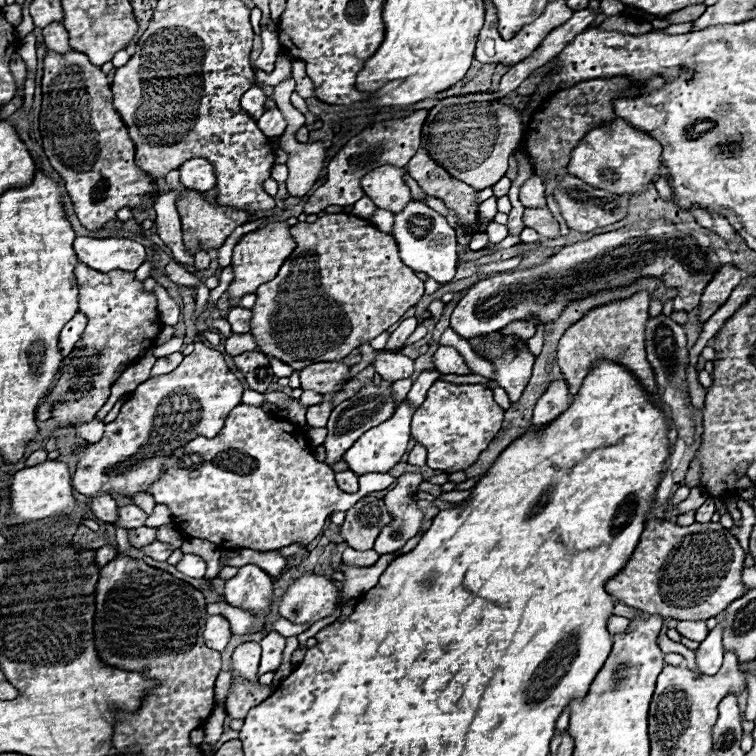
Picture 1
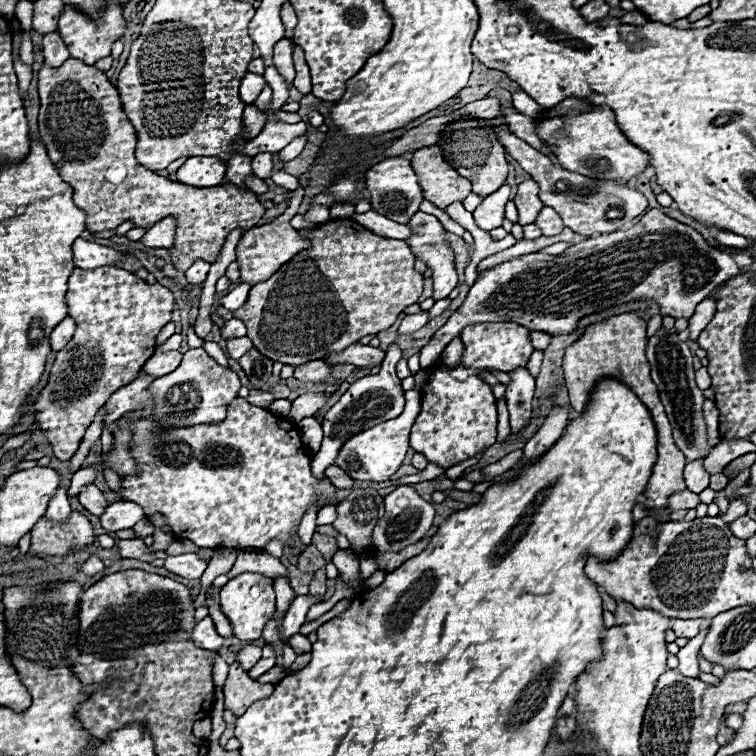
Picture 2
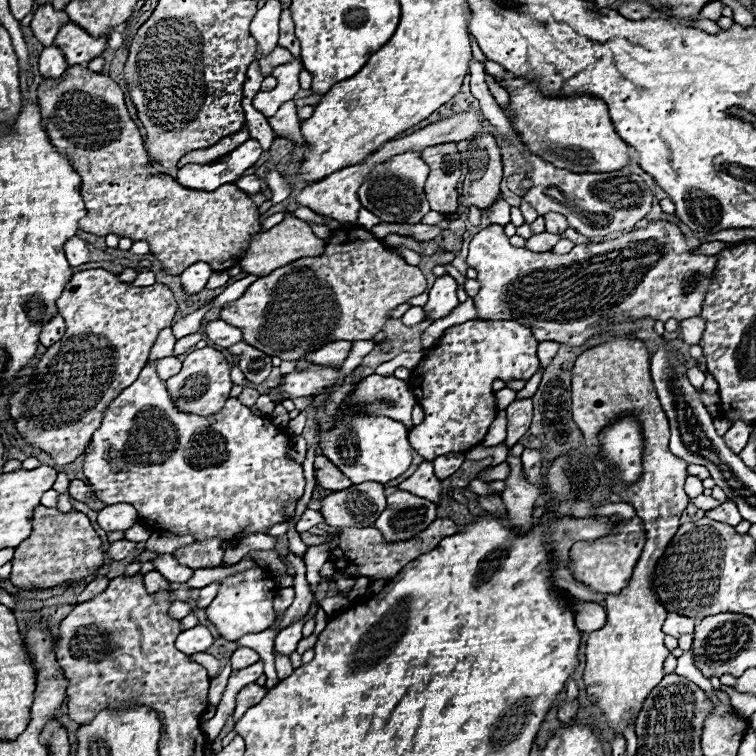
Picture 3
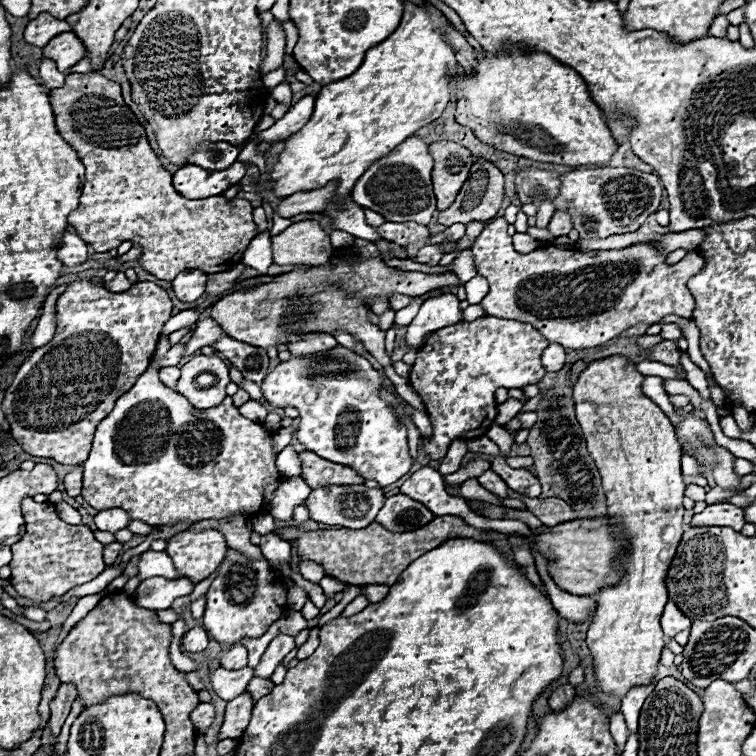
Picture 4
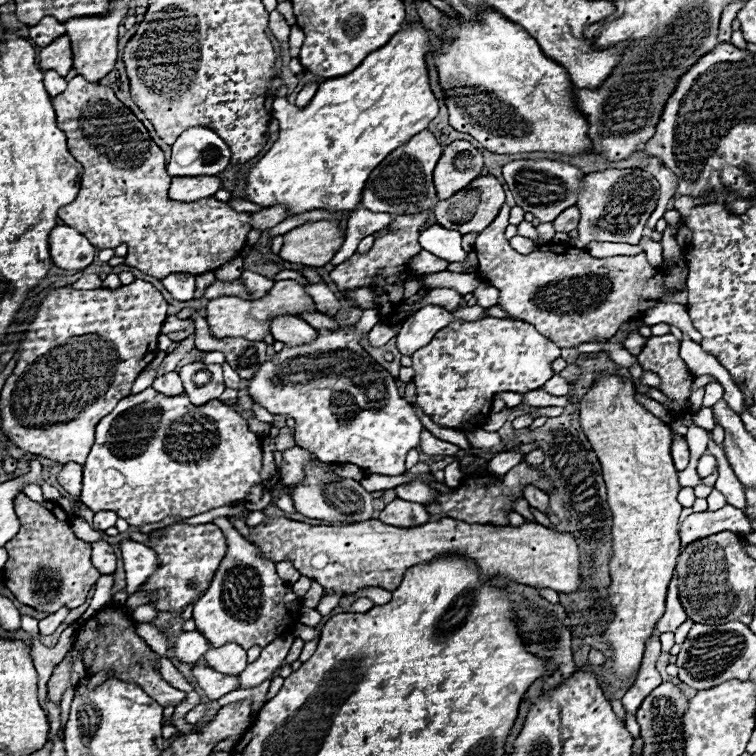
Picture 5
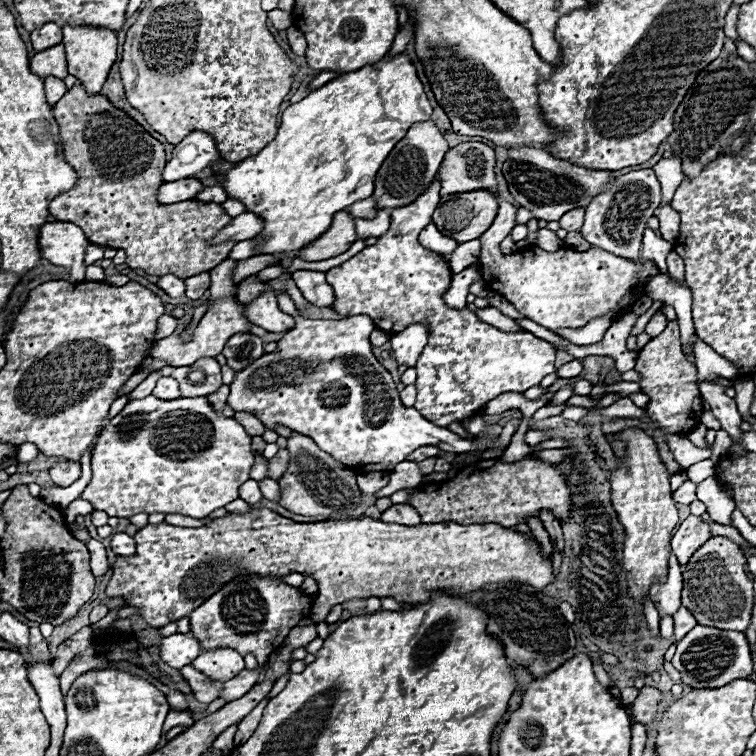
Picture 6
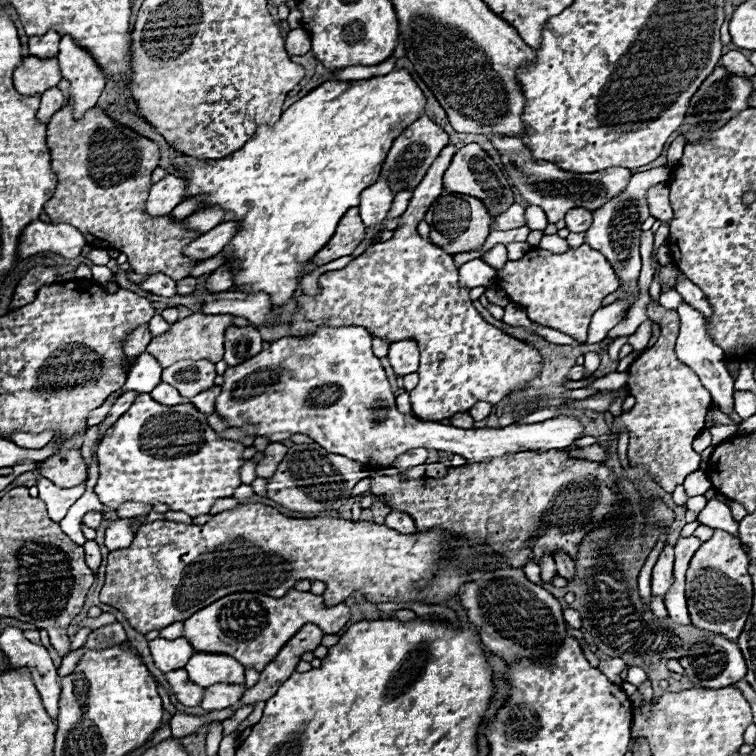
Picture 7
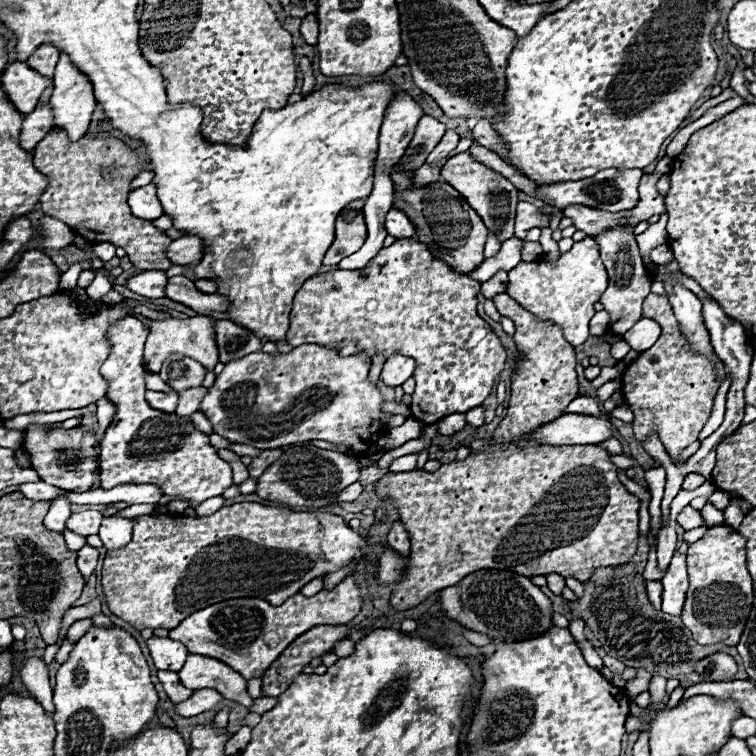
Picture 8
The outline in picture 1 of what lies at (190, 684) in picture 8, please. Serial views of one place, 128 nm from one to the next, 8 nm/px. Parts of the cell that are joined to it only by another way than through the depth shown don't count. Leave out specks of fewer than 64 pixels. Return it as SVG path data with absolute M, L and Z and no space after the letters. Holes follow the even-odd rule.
M244 642L232 654L232 672L244 676L246 680L258 682L256 668L260 662L260 644L258 642Z

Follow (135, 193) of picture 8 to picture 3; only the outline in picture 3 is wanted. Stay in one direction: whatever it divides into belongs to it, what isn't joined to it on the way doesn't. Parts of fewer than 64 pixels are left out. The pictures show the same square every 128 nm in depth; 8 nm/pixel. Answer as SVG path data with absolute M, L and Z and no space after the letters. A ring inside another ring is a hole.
M246 140L230 154L222 156L216 162L210 164L186 164L178 170L176 182L190 190L204 190L212 192L220 188L222 184L236 182L246 166L252 166L254 160L260 158L260 142L258 140Z

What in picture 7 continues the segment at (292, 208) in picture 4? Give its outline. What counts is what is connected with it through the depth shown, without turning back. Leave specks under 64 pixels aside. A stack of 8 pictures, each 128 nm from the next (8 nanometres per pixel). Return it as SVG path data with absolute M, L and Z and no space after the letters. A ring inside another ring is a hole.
M222 222L216 228L212 228L210 232L198 236L196 240L192 240L188 246L184 246L184 256L188 256L190 260L208 260L212 256L216 256L218 252L222 252L222 248L228 244L228 240L232 240L236 232L236 224L232 222Z

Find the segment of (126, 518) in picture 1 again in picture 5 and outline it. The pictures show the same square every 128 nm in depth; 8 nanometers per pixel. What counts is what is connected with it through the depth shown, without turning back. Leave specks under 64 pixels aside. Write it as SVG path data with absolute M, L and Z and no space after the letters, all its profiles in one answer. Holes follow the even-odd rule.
M96 512L94 514L94 528L96 530L108 530L116 524L118 516L114 512Z

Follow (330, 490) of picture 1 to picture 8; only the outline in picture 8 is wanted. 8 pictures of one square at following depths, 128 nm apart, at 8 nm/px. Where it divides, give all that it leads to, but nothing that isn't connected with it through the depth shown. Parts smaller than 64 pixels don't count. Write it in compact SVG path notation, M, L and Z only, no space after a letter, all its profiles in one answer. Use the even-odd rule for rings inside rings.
M134 316L116 320L106 332L110 354L100 368L100 374L108 380L106 396L116 406L116 414L100 442L100 486L156 484L164 494L186 498L190 500L190 506L194 506L212 496L220 496L232 486L232 468L218 458L208 436L198 432L186 416L180 418L148 408L144 400L146 368L142 362L146 336L148 328Z

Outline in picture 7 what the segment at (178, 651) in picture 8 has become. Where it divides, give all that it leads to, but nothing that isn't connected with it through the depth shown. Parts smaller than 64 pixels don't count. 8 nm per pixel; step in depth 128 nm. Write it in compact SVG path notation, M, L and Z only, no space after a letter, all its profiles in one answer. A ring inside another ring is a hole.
M154 638L148 642L148 646L150 646L150 654L152 654L156 666L162 672L172 672L172 670L184 668L186 662L194 654L190 642L184 638L176 638L176 640Z

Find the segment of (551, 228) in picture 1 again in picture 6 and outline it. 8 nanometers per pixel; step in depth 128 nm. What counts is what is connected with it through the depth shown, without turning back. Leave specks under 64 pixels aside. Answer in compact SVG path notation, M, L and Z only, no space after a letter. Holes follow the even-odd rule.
M574 208L574 210L566 212L560 218L560 228L568 230L568 232L580 230L582 228L582 220L584 220L584 208Z

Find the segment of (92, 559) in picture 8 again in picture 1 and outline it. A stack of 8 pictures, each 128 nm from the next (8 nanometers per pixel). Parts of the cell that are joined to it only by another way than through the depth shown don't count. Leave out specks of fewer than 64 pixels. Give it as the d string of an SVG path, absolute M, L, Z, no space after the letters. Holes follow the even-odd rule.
M152 542L150 546L144 546L144 548L140 548L146 556L150 556L150 558L154 558L154 560L160 560L160 562L164 562L170 554L172 554L172 550L168 550L168 546L166 544L162 544L162 542Z

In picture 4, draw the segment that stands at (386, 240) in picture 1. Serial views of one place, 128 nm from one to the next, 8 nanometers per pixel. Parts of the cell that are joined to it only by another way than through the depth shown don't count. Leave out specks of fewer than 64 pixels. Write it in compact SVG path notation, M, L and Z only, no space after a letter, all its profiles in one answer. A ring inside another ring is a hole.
M346 256L346 258L330 258L328 264L318 268L298 268L288 274L276 276L274 282L262 284L250 292L236 292L230 296L224 296L212 306L210 318L218 322L218 326L228 332L230 338L270 348L288 344L288 332L336 332L344 330L356 338L360 338L370 354L376 356L376 360L386 368L386 376L390 370L390 382L394 384L400 398L404 398L414 410L424 410L422 398L414 392L408 378L398 376L392 370L390 358L384 348L384 332L368 322L370 308L366 300L376 296L394 296L394 294L406 294L406 296L422 296L436 288L452 288L452 286L464 286L464 282L456 274L424 274L424 272L398 272L394 268L386 268L382 258L368 258L362 260L358 256Z

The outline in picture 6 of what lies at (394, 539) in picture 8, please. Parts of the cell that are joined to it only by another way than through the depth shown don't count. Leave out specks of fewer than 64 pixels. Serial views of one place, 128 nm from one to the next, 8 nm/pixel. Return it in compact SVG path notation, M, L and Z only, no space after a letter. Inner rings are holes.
M394 504L382 514L382 522L392 522L392 524L402 524L402 526L416 526L420 524L418 512L408 506L408 504Z

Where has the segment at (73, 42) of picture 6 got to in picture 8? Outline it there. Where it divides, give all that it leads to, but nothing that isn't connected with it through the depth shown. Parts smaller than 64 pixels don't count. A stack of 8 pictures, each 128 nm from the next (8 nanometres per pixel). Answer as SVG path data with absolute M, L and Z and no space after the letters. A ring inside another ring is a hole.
M60 54L60 60L56 64L56 74L54 74L54 92L50 96L50 108L52 108L52 128L60 128L66 132L68 140L80 140L90 124L90 116L94 112L96 100L94 92L90 86L90 80L82 72L78 72L66 54Z

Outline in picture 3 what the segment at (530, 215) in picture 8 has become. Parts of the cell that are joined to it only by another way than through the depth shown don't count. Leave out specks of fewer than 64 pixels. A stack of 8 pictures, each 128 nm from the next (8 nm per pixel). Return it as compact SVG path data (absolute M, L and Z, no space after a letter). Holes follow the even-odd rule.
M664 220L650 222L648 228L634 230L616 240L578 244L568 254L514 248L504 234L504 228L490 224L472 238L466 264L478 272L478 280L482 282L480 292L474 298L480 320L516 320L528 326L538 342L552 340L568 346L584 346L592 336L608 332L620 322L634 322L642 318L660 322L676 318L682 322L686 318L698 316L702 310L704 292L708 288L708 276L716 268L716 256L692 254L680 228Z

